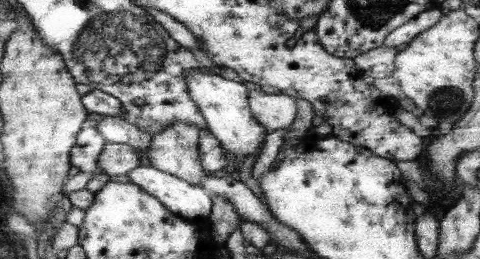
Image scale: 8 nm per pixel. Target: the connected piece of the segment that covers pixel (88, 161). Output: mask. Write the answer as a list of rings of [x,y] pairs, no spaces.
[[[85,124],[78,135],[77,144],[71,149],[71,165],[81,173],[103,174],[99,166],[99,157],[103,153],[107,138],[93,125]]]

